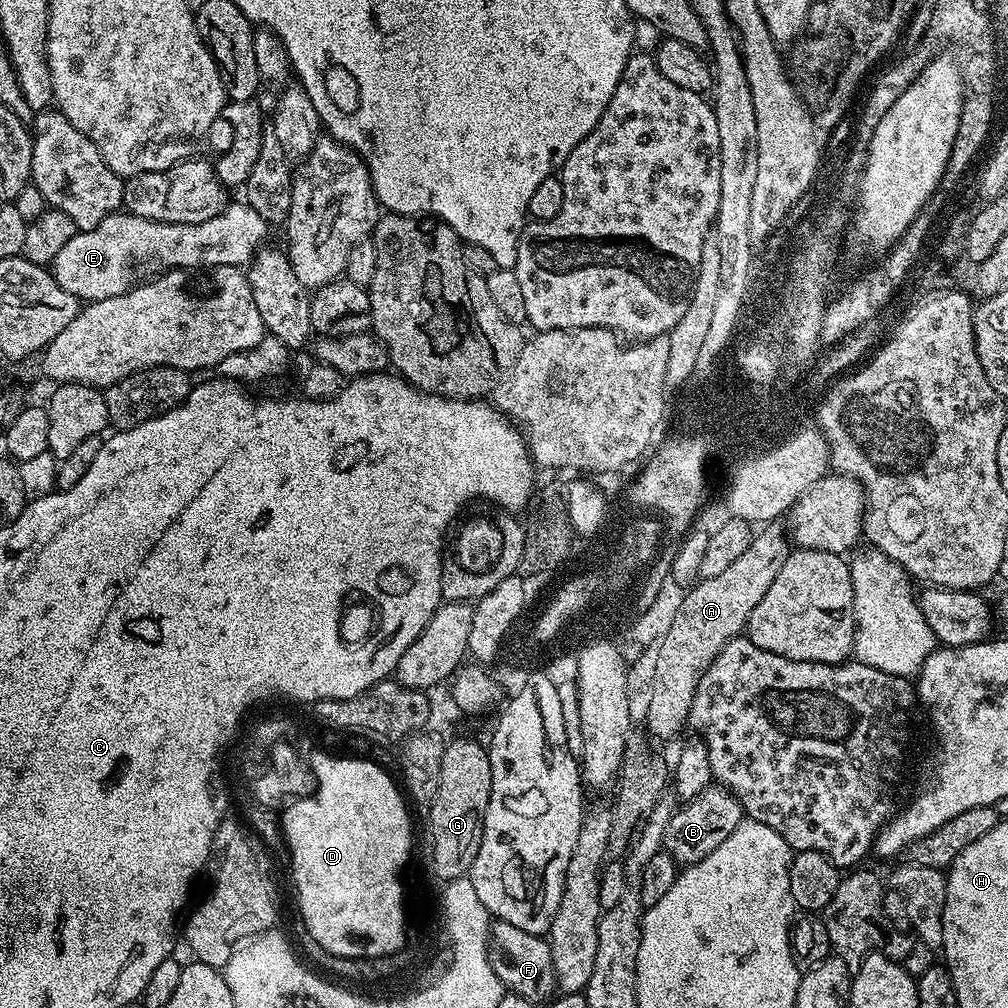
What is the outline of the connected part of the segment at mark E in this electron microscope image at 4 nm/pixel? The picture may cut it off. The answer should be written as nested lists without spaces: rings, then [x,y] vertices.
[[[246,202],[229,203],[214,218],[197,224],[173,224],[165,226],[157,220],[147,220],[134,213],[121,210],[111,212],[98,226],[85,232],[77,231],[66,246],[62,246],[58,258],[50,265],[52,277],[81,302],[121,296],[137,283],[136,267],[147,260],[168,264],[172,270],[193,270],[199,264],[219,266],[235,264],[247,266],[252,257],[265,247],[264,240],[270,225]]]

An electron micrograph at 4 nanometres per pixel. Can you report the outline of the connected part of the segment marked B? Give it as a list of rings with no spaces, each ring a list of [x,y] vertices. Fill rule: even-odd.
[[[713,786],[704,788],[700,796],[677,807],[670,818],[670,826],[664,831],[663,851],[671,854],[677,865],[687,866],[702,862],[710,850],[718,850],[734,830],[738,830],[741,820],[745,819],[744,807],[736,801],[727,788]]]

